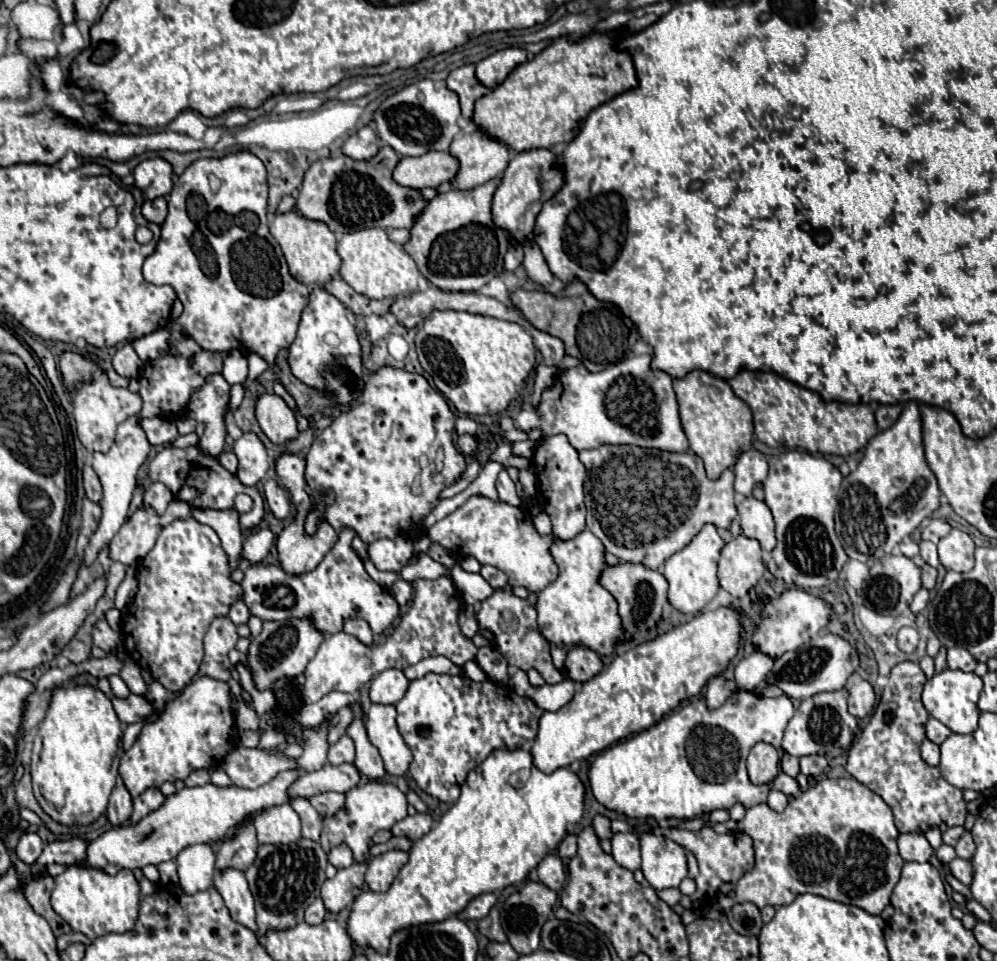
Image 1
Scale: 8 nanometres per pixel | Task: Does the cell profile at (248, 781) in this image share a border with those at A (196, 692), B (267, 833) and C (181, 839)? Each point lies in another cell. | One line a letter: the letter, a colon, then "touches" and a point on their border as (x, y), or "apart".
A: touches (227, 755)
B: apart
C: touches (264, 783)

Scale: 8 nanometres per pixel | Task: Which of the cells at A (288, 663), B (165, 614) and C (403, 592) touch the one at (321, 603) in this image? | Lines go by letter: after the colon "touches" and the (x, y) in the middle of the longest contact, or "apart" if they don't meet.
A: touches (299, 617)
B: touches (242, 590)
C: touches (395, 599)

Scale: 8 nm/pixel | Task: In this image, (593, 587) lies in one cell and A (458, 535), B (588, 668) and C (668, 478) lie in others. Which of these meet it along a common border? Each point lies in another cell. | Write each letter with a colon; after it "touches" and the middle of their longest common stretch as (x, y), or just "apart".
A: touches (555, 563)
B: touches (586, 648)
C: touches (597, 537)

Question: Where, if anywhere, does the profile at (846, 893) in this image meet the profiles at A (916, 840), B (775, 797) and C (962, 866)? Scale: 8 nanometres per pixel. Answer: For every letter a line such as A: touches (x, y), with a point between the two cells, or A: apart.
A: touches (898, 848)
B: touches (775, 810)
C: apart

